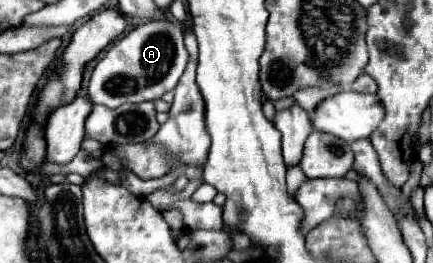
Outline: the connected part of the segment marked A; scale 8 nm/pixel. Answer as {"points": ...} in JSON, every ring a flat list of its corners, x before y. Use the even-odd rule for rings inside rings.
{"points":[[177,20,143,22,135,30,127,32,97,62,89,82,89,96,95,104,109,108,117,108,125,102,137,104,145,100,157,100,165,92,175,90,185,70,187,56,189,54,183,46,183,26]]}

